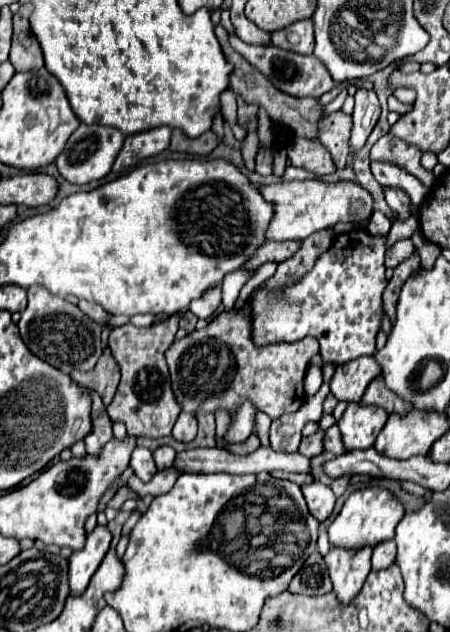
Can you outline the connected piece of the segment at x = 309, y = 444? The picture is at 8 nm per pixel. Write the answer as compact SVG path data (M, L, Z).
M319 429L317 433L309 435L309 437L303 437L301 441L301 447L299 447L299 453L303 453L305 457L317 457L323 453L323 437L325 437L325 431Z

